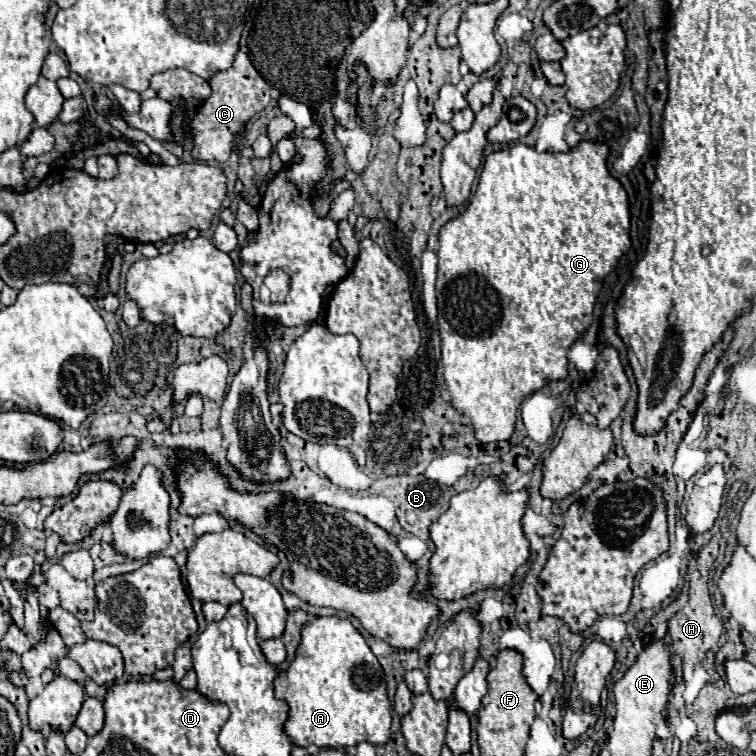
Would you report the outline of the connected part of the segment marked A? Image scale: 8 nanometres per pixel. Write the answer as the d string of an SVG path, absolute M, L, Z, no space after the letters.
M314 617L314 619L310 619L306 623L306 627L302 629L302 641L300 641L300 647L296 651L296 659L290 663L290 667L286 671L280 671L280 675L276 679L276 697L284 699L290 705L290 717L286 721L286 733L290 735L290 739L292 739L294 745L300 745L300 747L316 745L320 749L328 749L328 747L338 749L338 747L354 747L354 745L358 745L362 741L372 743L372 745L384 745L390 739L392 703L388 699L388 693L386 693L386 681L384 681L382 665L378 663L378 659L372 653L372 649L366 645L366 641L360 635L360 631L348 619L340 619L340 617Z

